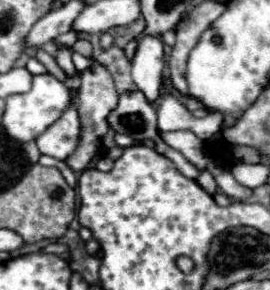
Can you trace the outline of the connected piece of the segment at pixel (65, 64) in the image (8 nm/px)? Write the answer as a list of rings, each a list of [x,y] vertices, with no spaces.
[[[60,49],[58,51],[58,65],[60,65],[60,69],[68,75],[68,77],[76,77],[76,69],[74,69],[74,65],[72,65],[72,59],[70,59],[70,55],[72,55],[72,51],[68,51],[68,49]]]

